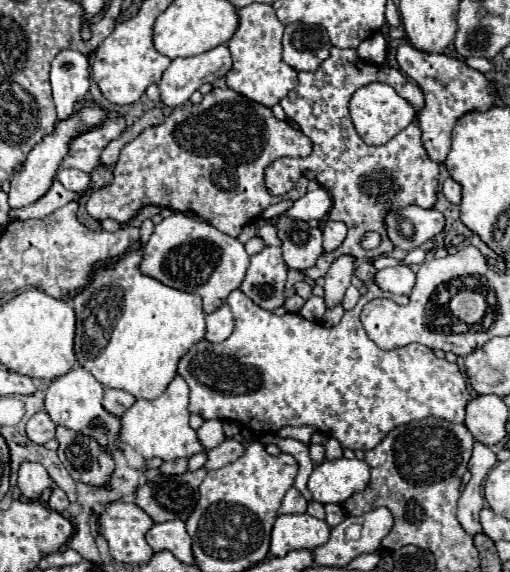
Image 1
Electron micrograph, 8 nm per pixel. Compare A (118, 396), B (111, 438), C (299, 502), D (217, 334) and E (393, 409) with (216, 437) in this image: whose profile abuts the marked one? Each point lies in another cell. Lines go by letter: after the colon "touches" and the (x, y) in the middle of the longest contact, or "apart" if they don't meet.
A: apart
B: apart
C: apart
D: apart
E: touches (214, 418)

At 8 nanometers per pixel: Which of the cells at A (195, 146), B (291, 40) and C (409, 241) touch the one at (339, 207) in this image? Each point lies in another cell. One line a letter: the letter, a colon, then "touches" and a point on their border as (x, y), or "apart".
A: touches (290, 157)
B: touches (319, 65)
C: touches (398, 208)

